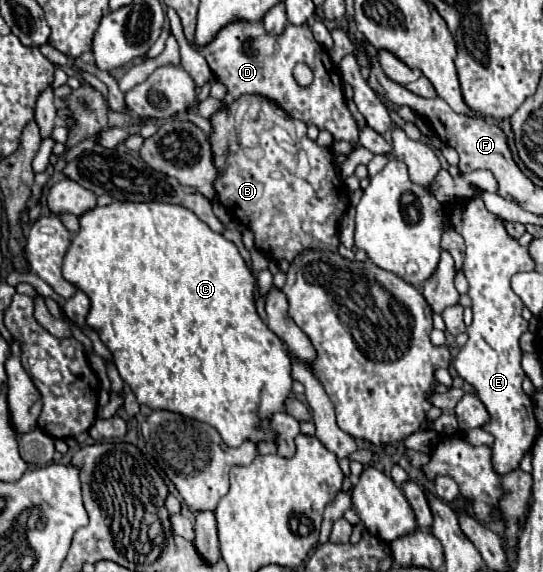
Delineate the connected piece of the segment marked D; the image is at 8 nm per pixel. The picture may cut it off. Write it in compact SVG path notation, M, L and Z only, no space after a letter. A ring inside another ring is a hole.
M235 21L223 27L209 45L195 45L195 49L207 59L215 79L227 87L223 105L229 105L243 93L259 93L279 103L291 117L331 131L337 141L345 139L357 145L357 123L345 105L341 73L337 73L329 53L315 41L309 25L287 25L283 35L271 37L265 33L261 21ZM299 61L307 63L313 71L313 83L307 87L301 87L293 77L293 67Z

